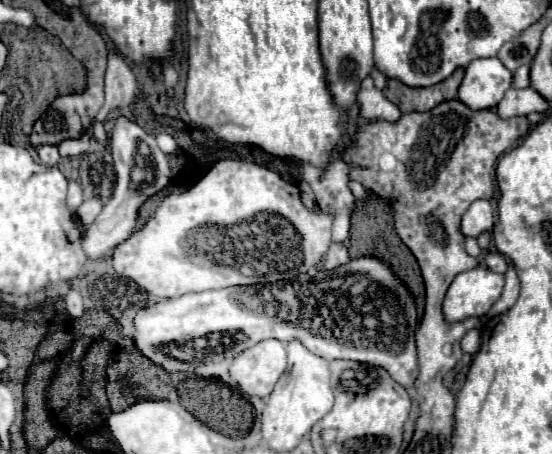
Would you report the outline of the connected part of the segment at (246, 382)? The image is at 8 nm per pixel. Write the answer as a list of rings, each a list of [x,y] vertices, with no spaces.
[[[268,339],[236,355],[230,375],[244,395],[266,399],[286,369],[286,345],[278,339]]]

